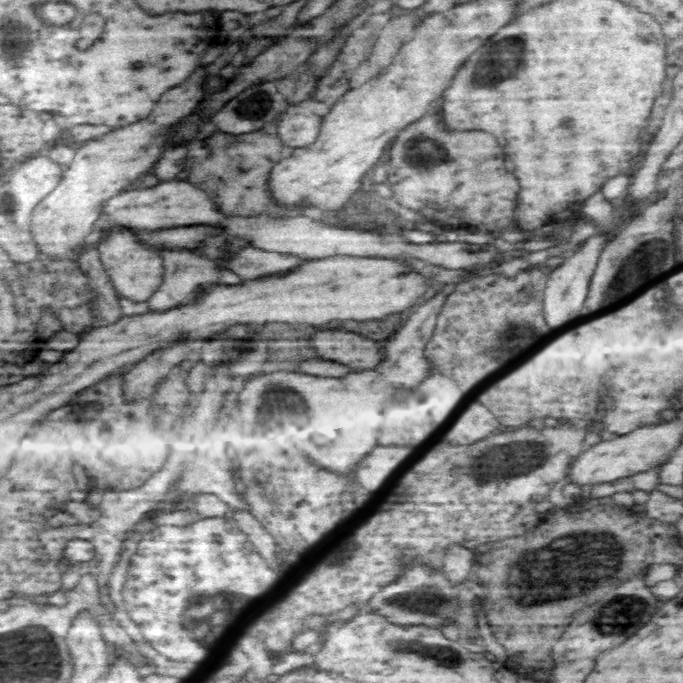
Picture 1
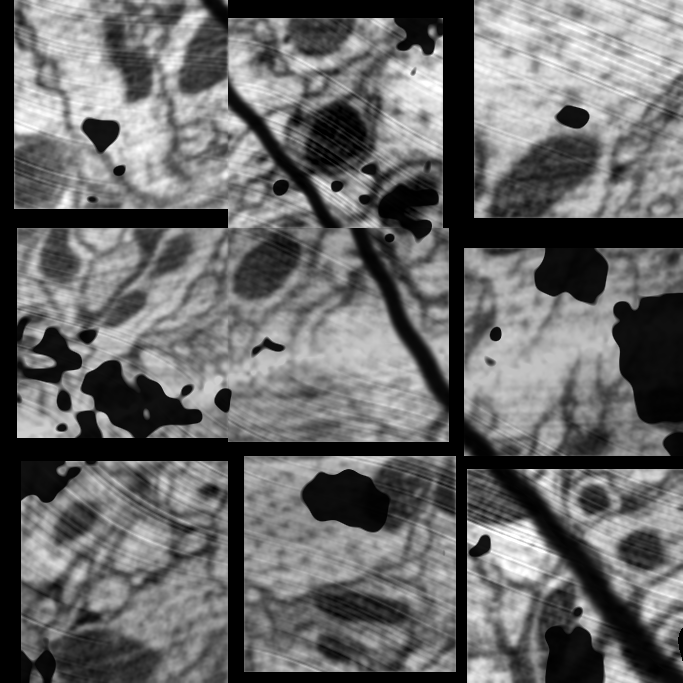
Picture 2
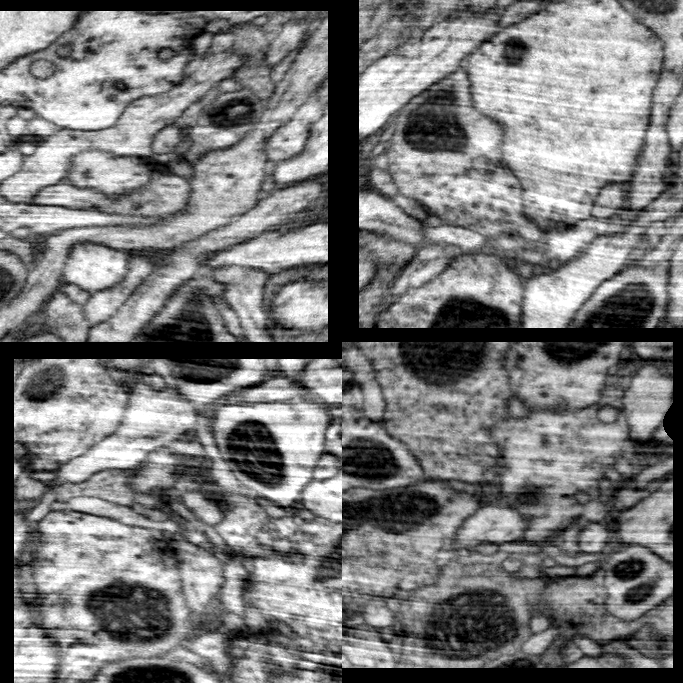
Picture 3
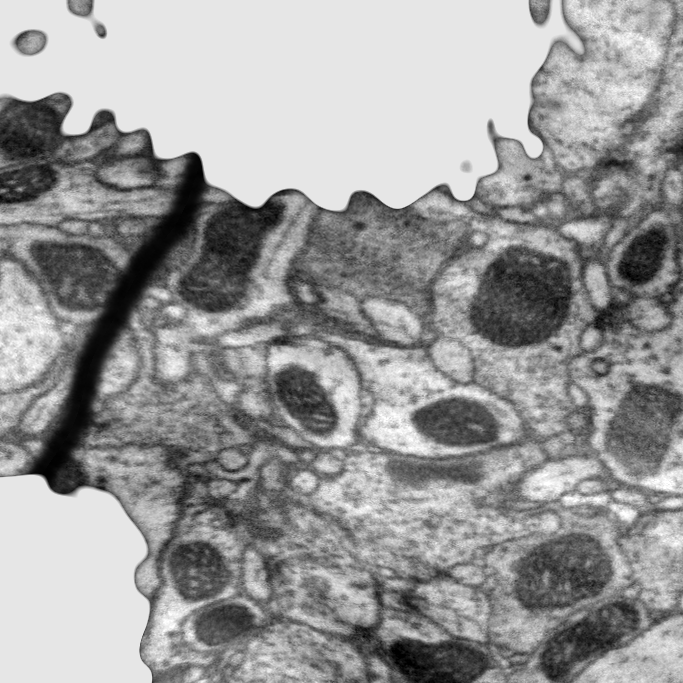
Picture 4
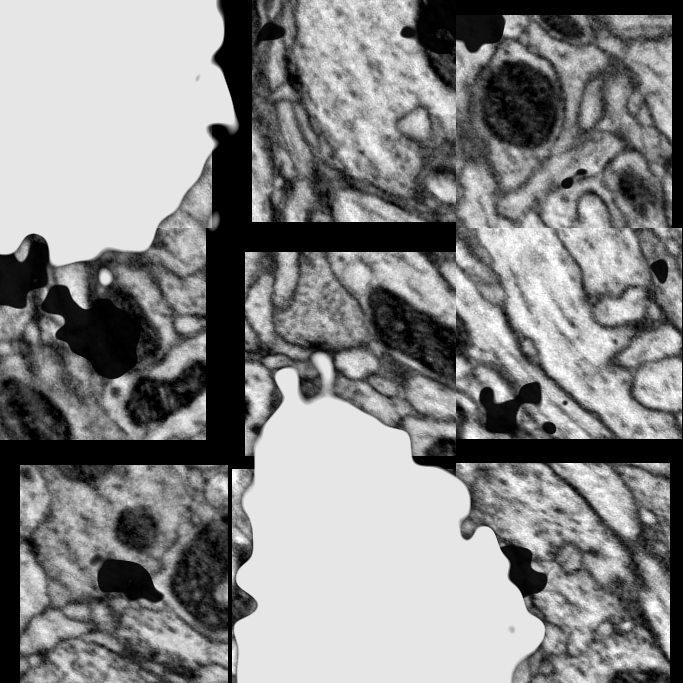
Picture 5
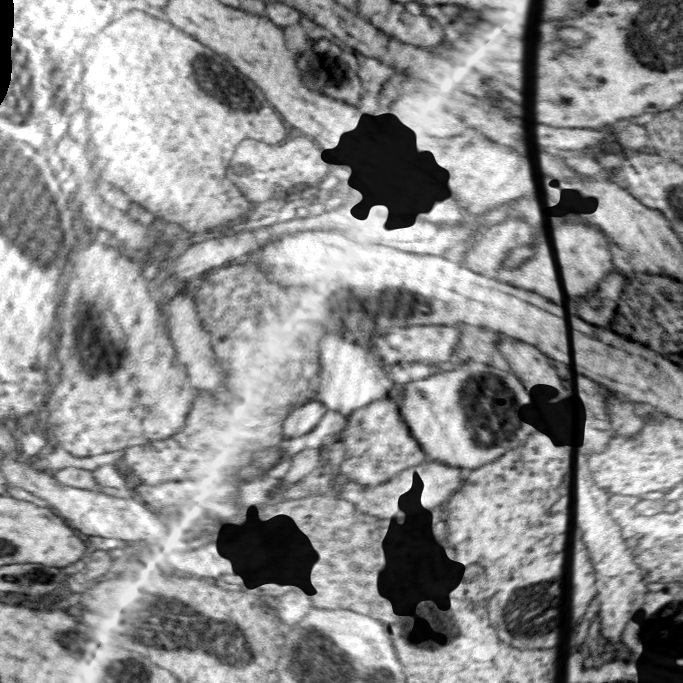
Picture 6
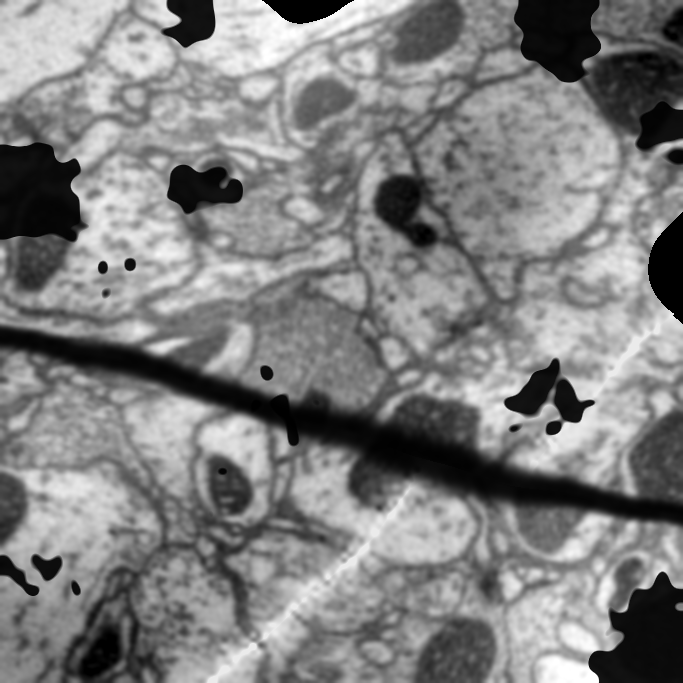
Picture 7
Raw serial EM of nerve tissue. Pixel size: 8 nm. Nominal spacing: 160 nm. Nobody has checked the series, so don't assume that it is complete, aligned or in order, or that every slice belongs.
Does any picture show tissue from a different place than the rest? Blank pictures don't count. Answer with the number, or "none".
2

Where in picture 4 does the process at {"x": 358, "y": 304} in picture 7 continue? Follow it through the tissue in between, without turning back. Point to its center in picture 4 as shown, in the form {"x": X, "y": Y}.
{"x": 243, "y": 248}

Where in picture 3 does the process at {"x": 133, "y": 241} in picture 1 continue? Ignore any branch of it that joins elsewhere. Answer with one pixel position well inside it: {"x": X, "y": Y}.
{"x": 95, "y": 267}

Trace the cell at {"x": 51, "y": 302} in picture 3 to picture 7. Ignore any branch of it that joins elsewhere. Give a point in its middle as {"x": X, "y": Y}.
{"x": 75, "y": 423}

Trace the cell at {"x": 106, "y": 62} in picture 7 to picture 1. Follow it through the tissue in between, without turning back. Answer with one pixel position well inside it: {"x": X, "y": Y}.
{"x": 139, "y": 56}

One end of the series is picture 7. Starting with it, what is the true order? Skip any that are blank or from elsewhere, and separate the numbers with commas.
7, 4, 3, 1, 6, 5

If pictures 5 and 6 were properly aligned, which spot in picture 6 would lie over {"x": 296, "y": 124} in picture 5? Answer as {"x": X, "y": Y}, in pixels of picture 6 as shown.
{"x": 140, "y": 237}

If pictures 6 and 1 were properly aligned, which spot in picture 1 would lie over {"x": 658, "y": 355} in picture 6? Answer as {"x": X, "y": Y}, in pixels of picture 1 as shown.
{"x": 89, "y": 339}

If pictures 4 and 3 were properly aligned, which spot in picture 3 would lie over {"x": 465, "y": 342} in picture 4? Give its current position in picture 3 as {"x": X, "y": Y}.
{"x": 379, "y": 377}

